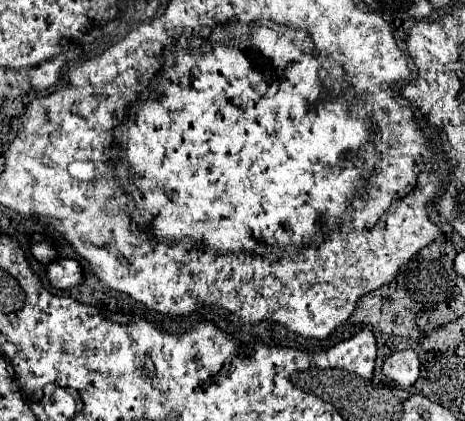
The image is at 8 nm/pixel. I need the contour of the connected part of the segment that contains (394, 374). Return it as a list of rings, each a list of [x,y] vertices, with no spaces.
[[[411,349],[393,353],[383,363],[381,371],[383,371],[383,375],[387,379],[391,379],[399,387],[407,389],[407,387],[411,387],[419,379],[419,359],[417,359],[417,353],[411,351]]]

